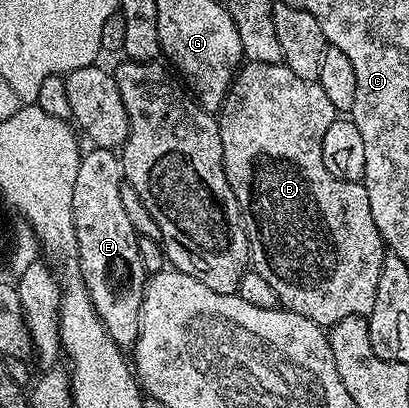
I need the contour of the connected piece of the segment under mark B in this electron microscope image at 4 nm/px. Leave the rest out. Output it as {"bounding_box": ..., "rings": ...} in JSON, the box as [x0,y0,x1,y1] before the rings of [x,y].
{"bounding_box":[216,62,387,329],"rings":[[[246,62],[233,76],[226,99],[216,116],[219,125],[219,141],[223,145],[221,164],[227,173],[227,181],[235,193],[235,201],[239,205],[241,219],[249,235],[249,262],[252,270],[257,271],[259,277],[264,277],[267,285],[271,285],[271,289],[275,289],[277,302],[284,310],[299,313],[326,329],[343,321],[343,317],[356,315],[367,317],[371,313],[375,305],[375,289],[379,286],[379,269],[383,269],[383,257],[387,253],[385,240],[382,239],[375,225],[375,217],[371,217],[371,201],[367,201],[364,182],[352,183],[343,181],[339,177],[331,177],[331,173],[327,173],[327,165],[323,165],[321,148],[323,133],[327,133],[331,121],[338,118],[338,115],[335,105],[331,105],[327,93],[323,93],[318,83],[308,83],[303,81],[303,77],[295,77],[295,73],[291,73],[291,69],[287,69],[281,63]]]}

